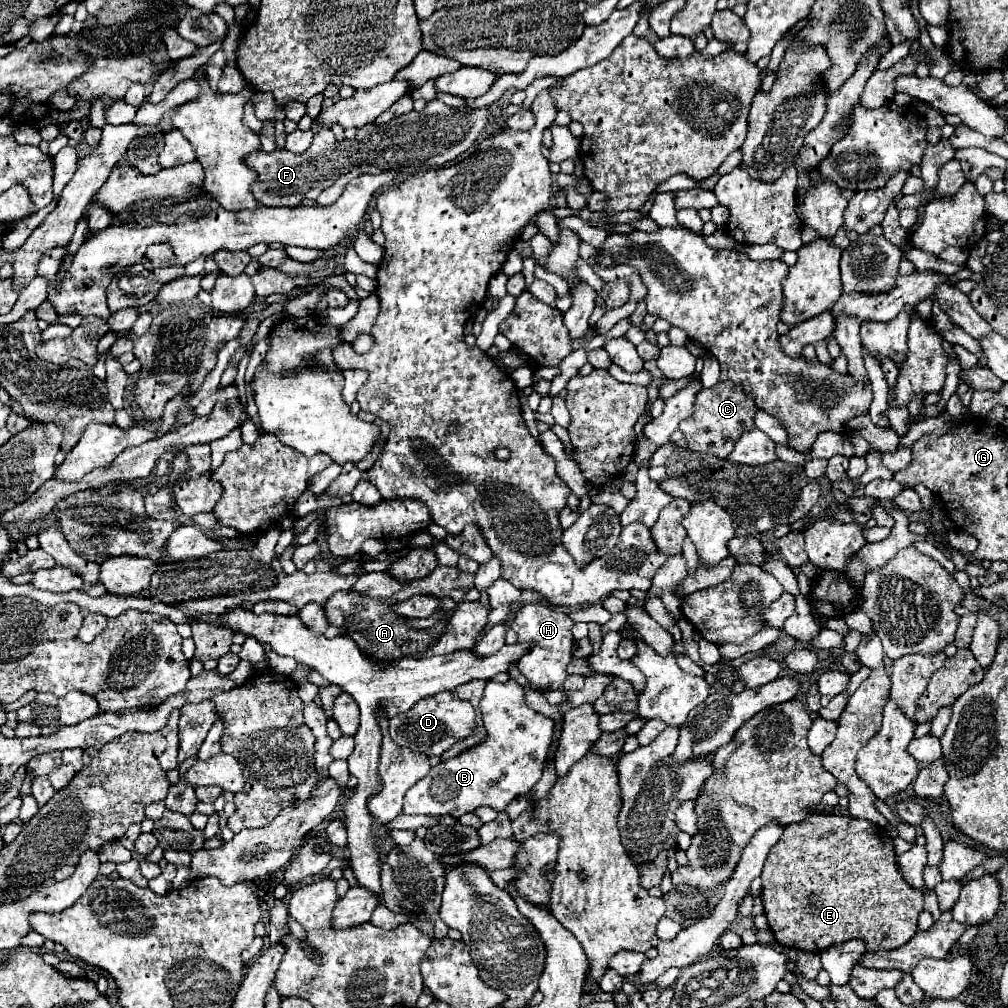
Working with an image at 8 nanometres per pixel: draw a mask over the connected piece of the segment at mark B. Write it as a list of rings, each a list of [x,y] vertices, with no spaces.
[[[488,681],[484,695],[480,699],[480,711],[484,719],[484,727],[488,731],[488,739],[470,751],[464,751],[428,771],[426,777],[422,777],[412,789],[408,789],[404,797],[404,813],[406,815],[454,815],[460,817],[464,813],[472,813],[476,807],[488,805],[496,811],[504,811],[510,801],[516,797],[526,795],[536,781],[540,779],[540,767],[548,760],[549,747],[553,738],[555,722],[548,717],[542,717],[534,709],[530,709],[524,703],[524,689],[516,681]]]

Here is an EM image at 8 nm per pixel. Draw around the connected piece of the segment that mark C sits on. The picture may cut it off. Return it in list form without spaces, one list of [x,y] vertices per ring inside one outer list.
[[[718,381],[714,387],[710,389],[702,389],[696,399],[694,399],[694,413],[684,419],[680,423],[680,431],[684,433],[686,445],[692,451],[700,451],[700,453],[710,453],[714,457],[726,459],[732,451],[732,447],[736,445],[736,441],[756,429],[754,425],[754,415],[758,413],[758,405],[756,401],[744,391],[744,387],[740,383],[732,383],[732,381]]]

